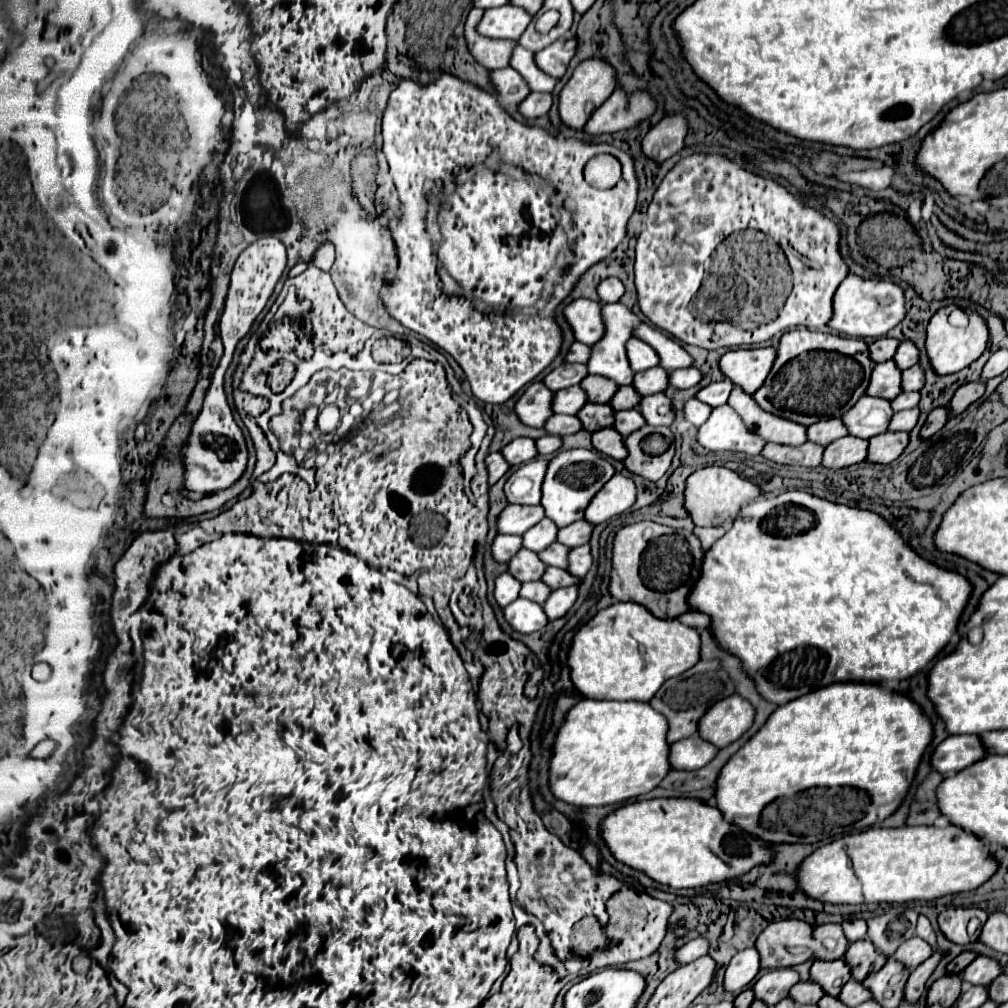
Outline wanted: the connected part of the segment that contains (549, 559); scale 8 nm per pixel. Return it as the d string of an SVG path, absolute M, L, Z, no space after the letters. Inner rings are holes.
M555 543L549 549L541 551L539 557L541 557L541 561L545 561L545 565L555 565L555 567L567 569L567 565L569 565L569 553L571 553L571 549L567 545Z

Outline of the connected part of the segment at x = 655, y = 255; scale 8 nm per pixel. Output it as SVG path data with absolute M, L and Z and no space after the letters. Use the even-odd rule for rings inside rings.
M693 153L677 161L649 203L645 227L635 247L635 285L639 293L639 307L659 329L671 333L683 343L699 345L703 349L758 344L795 327L825 329L829 325L829 317L833 317L833 293L837 291L837 285L849 277L849 265L839 253L839 241L841 231L837 223L823 211L803 203L785 185L743 169L741 163L733 163L733 159L723 153ZM747 227L759 229L779 243L785 239L795 253L801 253L801 257L809 261L809 275L813 279L793 279L793 291L779 317L753 331L743 331L727 321L697 321L697 317L689 313L689 301L693 301L693 293L701 287L703 263L729 233Z

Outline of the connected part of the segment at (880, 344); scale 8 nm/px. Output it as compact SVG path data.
M877 339L875 343L869 345L869 351L871 351L871 359L875 363L883 363L883 361L889 361L893 359L893 353L897 353L897 345L899 341L897 339Z

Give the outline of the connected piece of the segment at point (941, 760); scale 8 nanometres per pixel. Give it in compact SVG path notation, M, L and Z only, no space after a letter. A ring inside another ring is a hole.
M951 735L933 753L933 767L943 775L955 775L959 769L981 761L987 755L979 735Z

